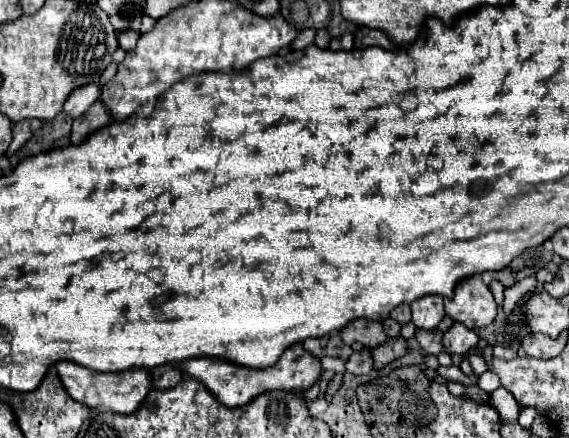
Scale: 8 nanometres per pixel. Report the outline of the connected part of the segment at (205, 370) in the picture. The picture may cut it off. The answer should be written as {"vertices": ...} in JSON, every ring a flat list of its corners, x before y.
{"vertices":[[294,344,290,346,282,356,280,360,266,368,266,370,250,370,250,368,242,368,242,366,234,366,226,360,218,360,218,358,194,358,194,360,186,360,182,364,178,364,178,368,200,380,206,390,210,390,210,394,214,394,214,398,218,398,218,402,222,402,224,406,244,406,246,402,252,402,258,394,264,394,266,390,306,390,310,388,322,374,322,368,320,368,320,360,314,358,310,352,306,352,302,348,302,344]]}

